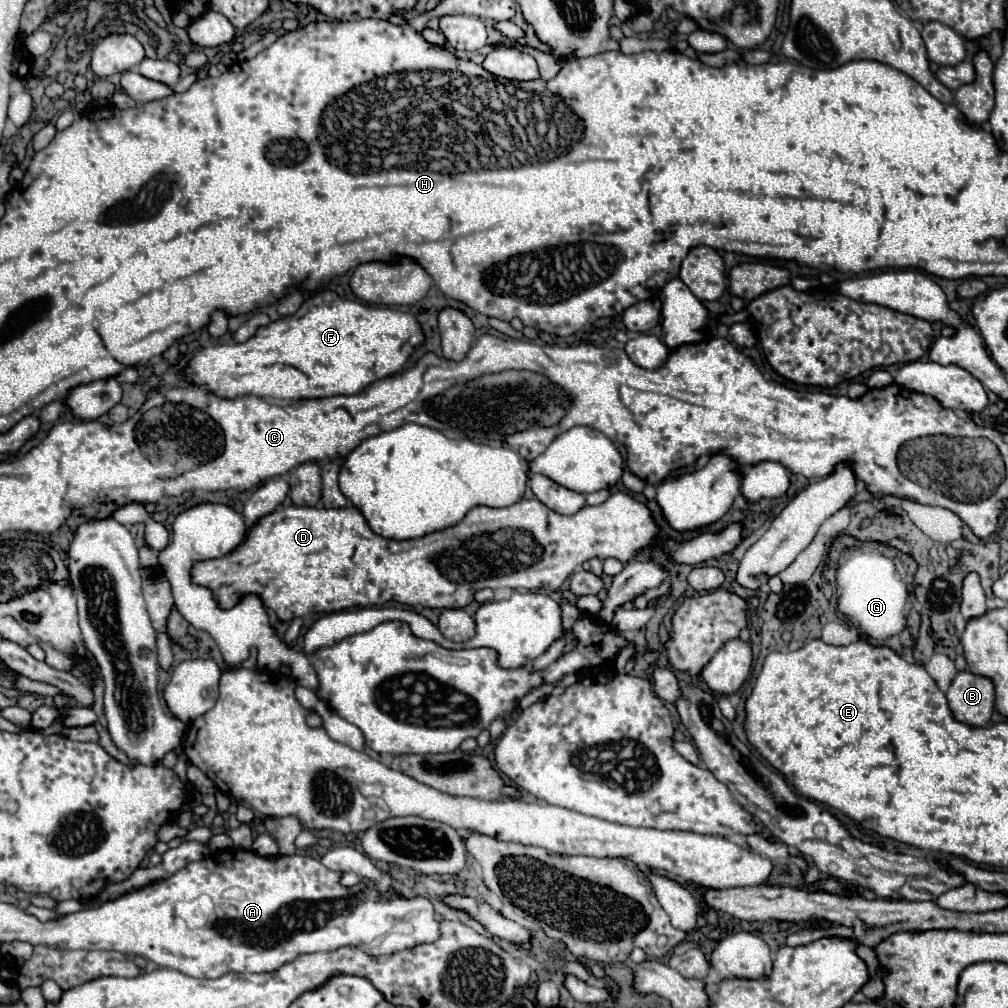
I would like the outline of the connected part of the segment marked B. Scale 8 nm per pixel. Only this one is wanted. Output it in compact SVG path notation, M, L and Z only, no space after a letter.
M969 670L957 672L947 690L947 700L953 716L959 722L971 726L985 726L991 720L995 704L993 682Z

